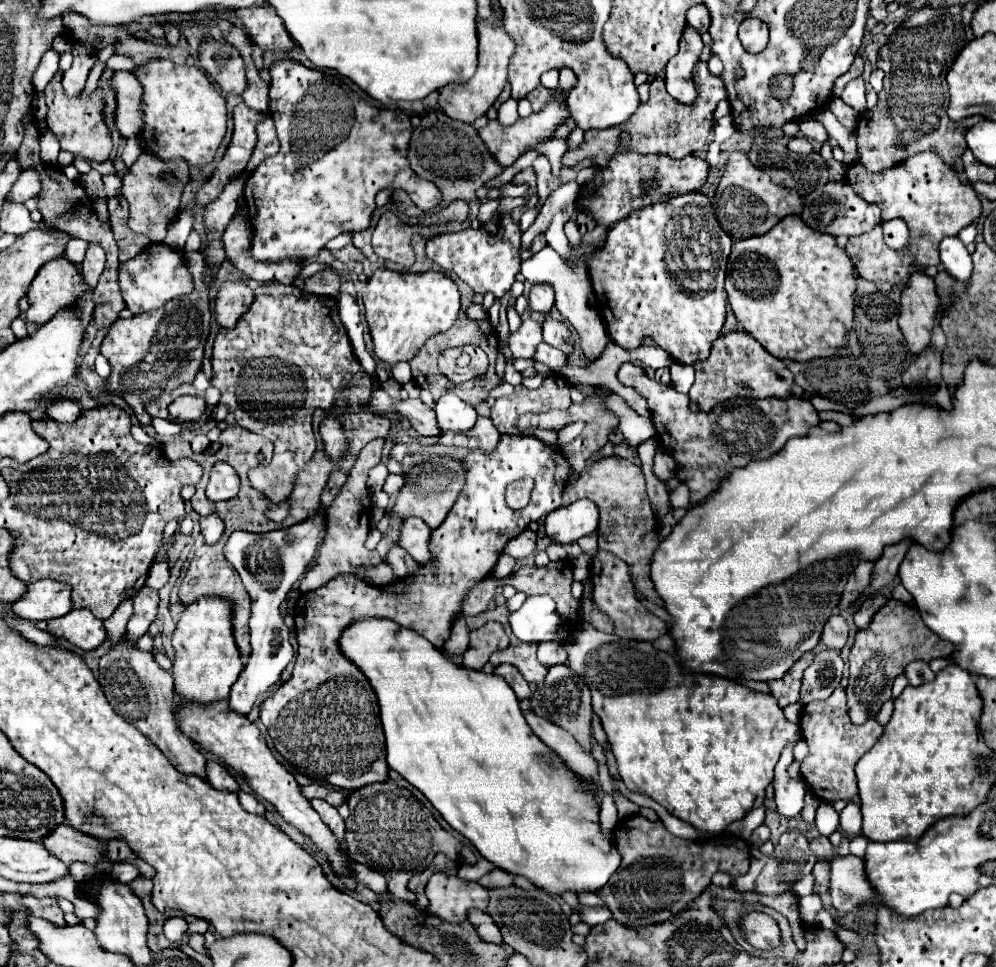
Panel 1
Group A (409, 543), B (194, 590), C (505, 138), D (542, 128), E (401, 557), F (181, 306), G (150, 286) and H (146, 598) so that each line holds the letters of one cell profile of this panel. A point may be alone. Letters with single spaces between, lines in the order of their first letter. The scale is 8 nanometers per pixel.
A
B
C D
E
F
G
H

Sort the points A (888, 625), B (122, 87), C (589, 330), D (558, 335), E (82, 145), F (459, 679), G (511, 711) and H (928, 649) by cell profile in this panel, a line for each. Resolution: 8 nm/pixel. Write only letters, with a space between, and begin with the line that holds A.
A H
B
C
D
E
F G

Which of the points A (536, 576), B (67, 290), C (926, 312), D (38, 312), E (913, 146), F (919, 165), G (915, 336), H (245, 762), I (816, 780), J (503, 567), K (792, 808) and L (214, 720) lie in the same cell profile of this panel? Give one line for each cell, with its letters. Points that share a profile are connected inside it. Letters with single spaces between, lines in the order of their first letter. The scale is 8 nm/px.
A
B D
C G
E
F
H L
I
J
K

